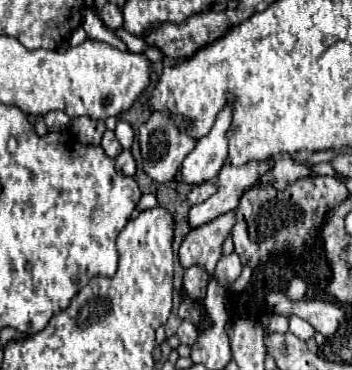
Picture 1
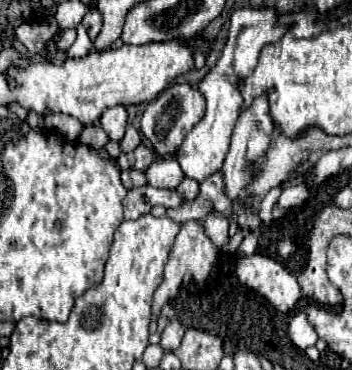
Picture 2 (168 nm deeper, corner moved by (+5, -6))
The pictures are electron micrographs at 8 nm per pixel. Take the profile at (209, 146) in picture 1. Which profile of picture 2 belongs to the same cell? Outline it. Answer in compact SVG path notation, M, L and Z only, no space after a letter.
M235 9L231 13L229 39L223 49L223 55L217 61L217 65L199 83L199 91L205 97L205 117L193 127L193 131L189 131L189 135L185 137L185 143L181 145L181 151L177 153L177 161L179 161L185 177L201 183L209 175L213 175L215 171L221 169L221 163L229 149L229 139L231 139L233 127L239 117L239 107L243 103L243 97L235 83L237 83L237 79L245 79L245 75L253 73L263 45L281 41L283 33L285 31L281 31L281 27L277 27L277 11Z

